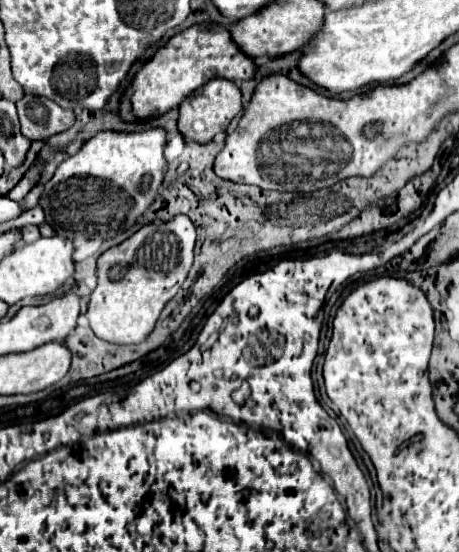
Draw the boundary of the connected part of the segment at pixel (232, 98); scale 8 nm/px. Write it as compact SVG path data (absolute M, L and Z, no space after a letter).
M217 78L217 80L211 80L207 82L205 86L197 88L193 94L189 94L181 106L179 106L179 120L177 120L177 126L179 126L179 132L189 138L189 140L195 140L199 144L205 144L209 142L215 134L219 132L225 132L229 122L243 110L243 102L241 102L241 90L231 82L231 80L223 80L223 78Z

